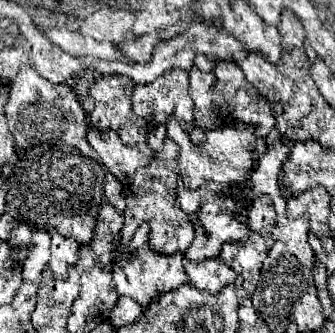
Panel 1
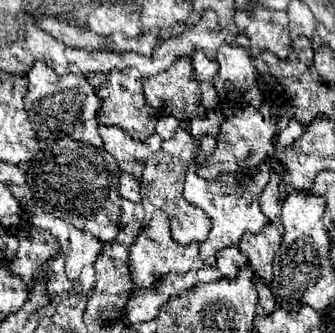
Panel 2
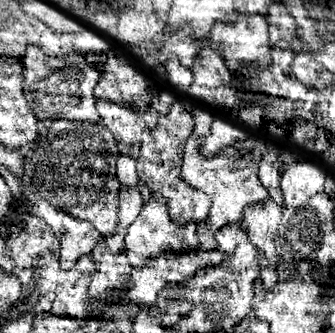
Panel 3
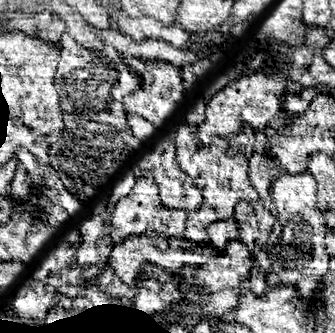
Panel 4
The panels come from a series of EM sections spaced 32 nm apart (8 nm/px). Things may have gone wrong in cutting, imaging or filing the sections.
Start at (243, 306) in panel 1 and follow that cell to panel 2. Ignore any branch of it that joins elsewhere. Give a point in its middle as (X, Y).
(266, 297)

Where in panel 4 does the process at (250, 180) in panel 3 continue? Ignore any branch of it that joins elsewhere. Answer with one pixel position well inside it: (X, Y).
(222, 173)

